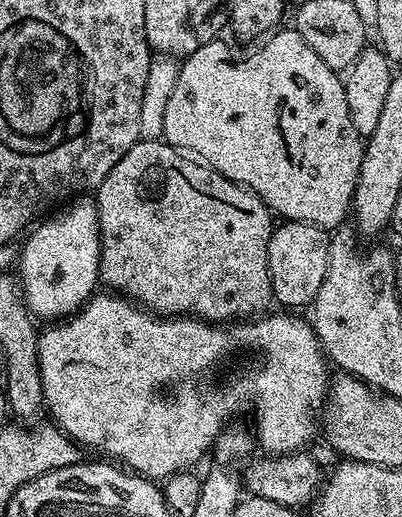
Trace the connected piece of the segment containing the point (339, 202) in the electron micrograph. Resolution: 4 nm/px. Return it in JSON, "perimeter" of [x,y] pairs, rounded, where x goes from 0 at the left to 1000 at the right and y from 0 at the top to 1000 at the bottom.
{"perimeter":[[[734,58],[699,60],[682,60],[657,79],[662,85],[652,93],[639,93],[632,101],[614,103],[612,108],[604,95],[587,93],[580,85],[557,85],[557,75],[542,74],[495,89],[495,97],[458,110],[440,133],[435,174],[425,174],[425,191],[415,197],[415,221],[405,221],[405,269],[413,279],[430,280],[453,296],[478,298],[493,311],[517,317],[522,325],[555,337],[555,344],[587,356],[602,356],[607,364],[622,364],[637,379],[649,381],[649,389],[667,398],[669,408],[697,420],[701,427],[731,426],[828,445],[856,435],[873,410],[893,329],[908,304],[903,267],[883,251],[883,244],[873,244],[856,153],[841,141],[828,139],[823,128],[813,128],[813,120],[803,120],[803,112],[794,112],[794,104],[774,97],[774,89],[764,89],[764,81],[754,81],[741,62]]]}

